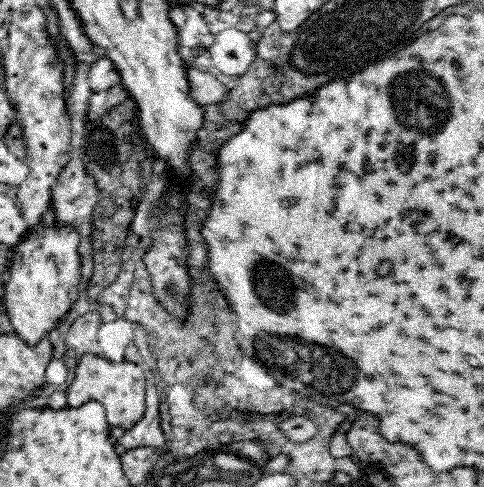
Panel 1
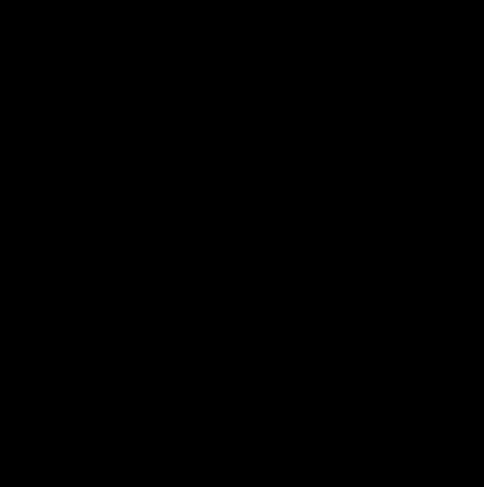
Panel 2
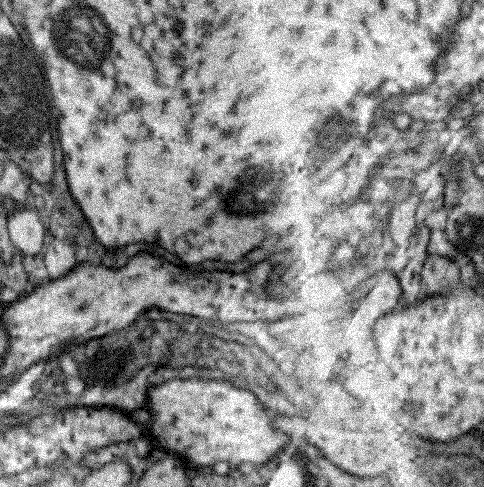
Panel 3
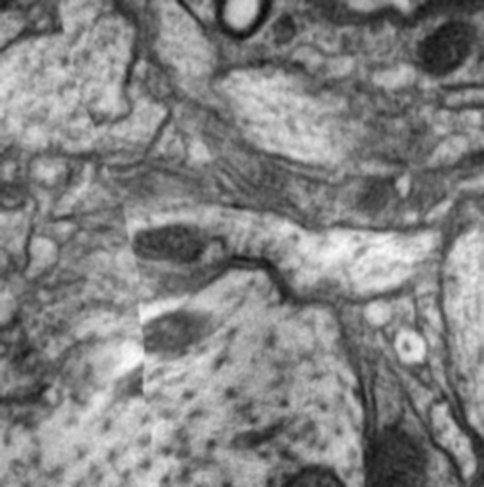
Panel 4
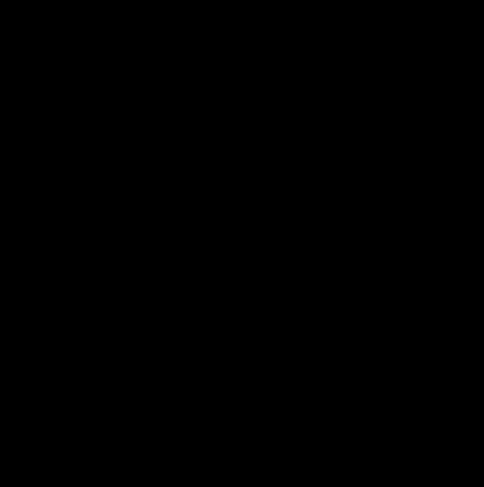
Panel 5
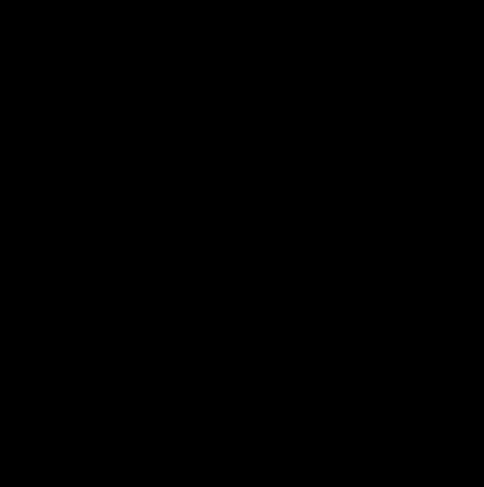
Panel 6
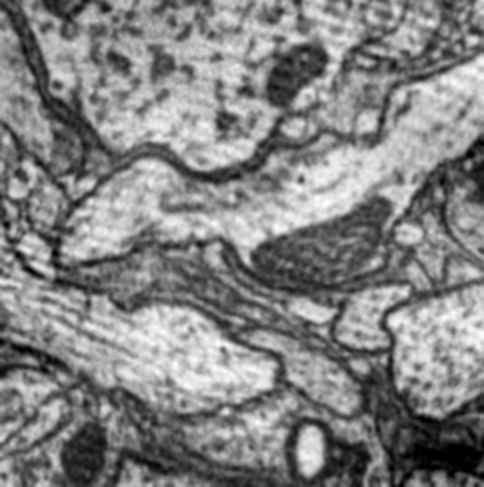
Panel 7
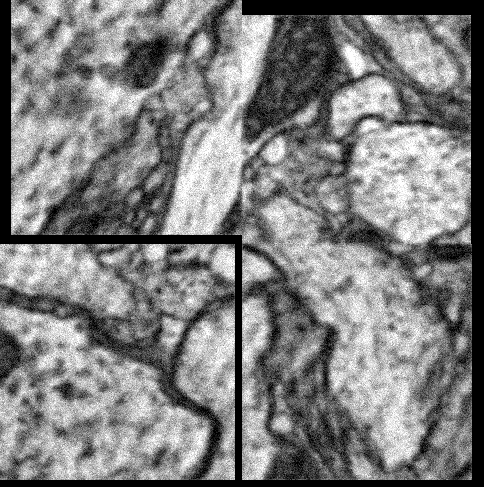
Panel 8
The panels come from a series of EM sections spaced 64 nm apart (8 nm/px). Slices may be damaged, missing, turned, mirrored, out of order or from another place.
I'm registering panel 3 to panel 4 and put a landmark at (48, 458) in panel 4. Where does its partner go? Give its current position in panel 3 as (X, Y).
(346, 48)

